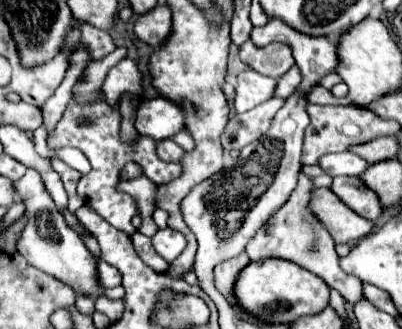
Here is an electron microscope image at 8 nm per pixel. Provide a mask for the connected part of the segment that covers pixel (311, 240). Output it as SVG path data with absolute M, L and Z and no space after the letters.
M300 173L300 181L298 187L292 191L290 199L286 201L286 205L272 215L272 219L254 235L254 239L246 245L246 253L252 261L256 259L288 259L292 263L298 263L300 267L308 269L310 273L318 275L320 279L326 281L326 285L330 289L340 291L340 295L350 303L356 305L360 299L364 299L364 291L362 291L362 281L348 275L346 271L342 271L342 267L338 265L338 253L334 249L334 241L328 235L328 231L320 225L320 221L308 211L308 199L310 199L310 191L312 191L312 183L310 179Z

